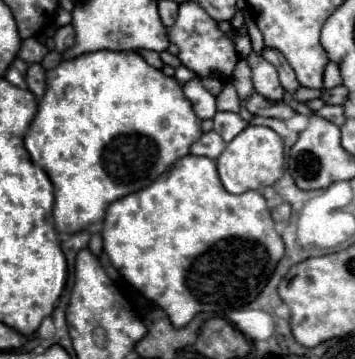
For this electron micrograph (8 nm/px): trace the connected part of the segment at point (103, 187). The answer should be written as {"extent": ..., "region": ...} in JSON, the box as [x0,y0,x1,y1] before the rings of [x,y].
{"extent":[25,50,201,232],"region":[[[99,50],[99,52],[91,52],[91,54],[83,54],[79,58],[73,60],[65,60],[61,62],[57,68],[47,70],[47,90],[45,96],[39,100],[39,112],[31,122],[31,128],[27,132],[25,138],[25,148],[33,160],[33,164],[37,164],[39,168],[43,168],[49,176],[49,180],[53,182],[53,190],[55,190],[55,204],[53,204],[53,218],[55,218],[55,228],[57,232],[79,232],[83,228],[87,228],[89,224],[101,222],[105,218],[105,210],[107,206],[117,200],[123,198],[131,192],[137,192],[145,186],[149,186],[159,174],[163,174],[175,160],[183,158],[189,154],[189,146],[201,138],[201,120],[195,116],[195,112],[191,110],[191,104],[187,102],[187,98],[183,96],[181,86],[175,82],[175,78],[165,76],[161,70],[149,66],[141,54],[137,52],[111,52],[111,50]]]}

